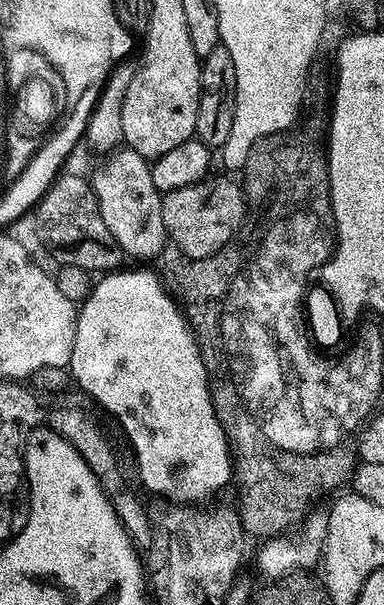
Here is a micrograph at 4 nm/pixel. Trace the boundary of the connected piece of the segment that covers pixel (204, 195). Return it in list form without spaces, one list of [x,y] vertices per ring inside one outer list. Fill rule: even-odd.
[[[209,175],[190,186],[163,193],[162,218],[165,233],[184,251],[189,260],[201,260],[218,254],[243,229],[250,205],[243,187],[228,176]]]

